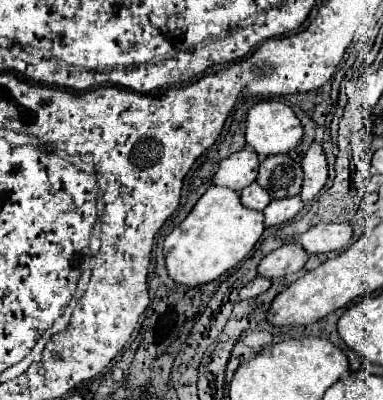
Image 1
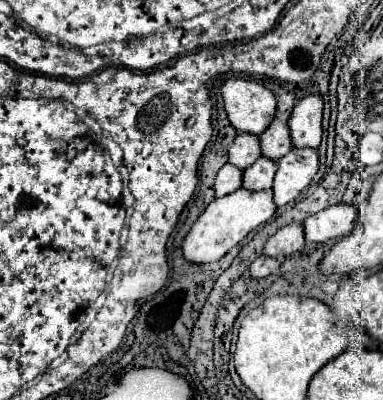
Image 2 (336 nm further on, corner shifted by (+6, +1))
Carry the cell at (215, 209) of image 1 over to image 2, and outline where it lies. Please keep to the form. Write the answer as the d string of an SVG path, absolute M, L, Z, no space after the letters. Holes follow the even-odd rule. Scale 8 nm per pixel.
M225 163L215 179L215 193L217 197L207 205L203 215L195 221L191 231L183 243L183 255L187 261L193 263L213 263L221 259L231 247L235 247L241 239L247 237L253 229L267 223L275 213L273 191L249 191L241 187L243 171L231 163ZM237 189L237 191L235 191Z

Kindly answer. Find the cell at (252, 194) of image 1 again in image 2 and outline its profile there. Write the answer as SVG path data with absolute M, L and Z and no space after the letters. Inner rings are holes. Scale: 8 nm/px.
M259 157L253 165L249 165L243 171L243 185L251 191L261 191L261 189L271 189L273 177L277 171L277 163L267 157Z

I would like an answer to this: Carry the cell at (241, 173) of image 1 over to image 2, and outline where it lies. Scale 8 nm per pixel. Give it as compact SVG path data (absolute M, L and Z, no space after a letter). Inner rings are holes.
M239 133L229 147L229 163L233 163L239 169L247 169L253 161L259 159L259 155L259 137L251 133Z

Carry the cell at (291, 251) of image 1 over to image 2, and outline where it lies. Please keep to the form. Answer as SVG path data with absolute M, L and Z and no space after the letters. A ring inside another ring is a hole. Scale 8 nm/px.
M291 223L281 227L275 235L271 235L265 243L263 253L273 255L273 257L287 257L295 251L301 251L305 245L303 237L303 225L301 223Z

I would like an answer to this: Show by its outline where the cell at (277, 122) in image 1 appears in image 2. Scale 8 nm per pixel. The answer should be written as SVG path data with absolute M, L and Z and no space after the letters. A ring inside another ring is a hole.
M225 79L221 85L221 97L225 103L225 111L227 117L231 121L231 125L239 131L239 133L251 133L251 135L261 135L269 123L275 117L275 109L277 109L277 101L275 95L263 87L261 83L249 81L249 79Z

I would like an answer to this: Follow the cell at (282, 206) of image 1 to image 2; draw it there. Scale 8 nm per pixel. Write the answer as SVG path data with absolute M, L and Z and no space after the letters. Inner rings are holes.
M293 147L287 155L283 155L277 161L279 169L275 173L275 183L273 183L273 195L275 195L275 205L287 205L295 201L305 187L309 187L311 179L315 177L319 169L319 159L317 151L311 147L297 149Z

